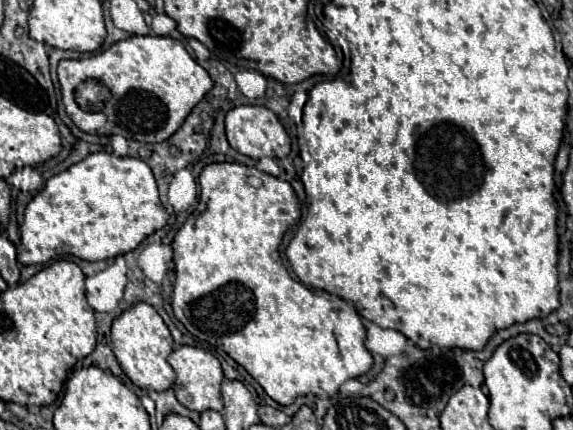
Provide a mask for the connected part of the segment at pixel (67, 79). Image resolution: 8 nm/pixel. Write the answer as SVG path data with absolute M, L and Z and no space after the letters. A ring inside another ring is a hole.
M132 35L92 57L64 59L58 65L58 81L62 87L62 101L64 101L66 113L78 129L82 129L84 133L94 133L94 135L122 135L126 139L134 139L134 141L142 141L142 143L160 143L160 141L166 141L170 135L174 135L174 131L184 123L186 115L196 107L196 103L214 85L210 75L206 73L206 69L200 67L190 57L186 47L178 39L160 37L160 35L144 35L144 37ZM88 79L96 79L110 89L110 99L106 101L106 107L98 113L82 111L74 99L76 87Z

